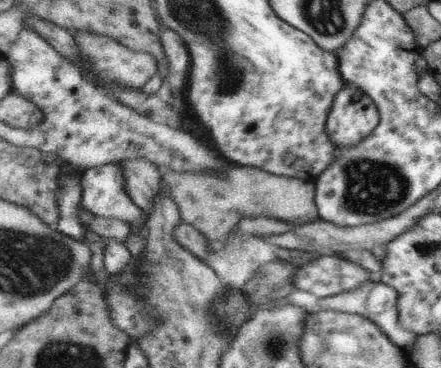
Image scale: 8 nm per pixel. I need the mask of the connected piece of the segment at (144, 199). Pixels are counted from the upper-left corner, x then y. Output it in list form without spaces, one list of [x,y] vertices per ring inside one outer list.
[[[135,160],[125,162],[127,164],[127,184],[131,184],[131,196],[135,196],[135,202],[147,212],[155,207],[155,200],[159,198],[159,192],[163,192],[161,172],[155,168],[149,160]]]

